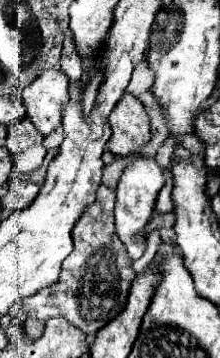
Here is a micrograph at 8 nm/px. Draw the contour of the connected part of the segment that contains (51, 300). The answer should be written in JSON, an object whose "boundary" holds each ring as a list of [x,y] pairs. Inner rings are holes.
{"boundary":[[[101,187],[99,193],[103,195],[103,199],[97,199],[95,205],[101,207],[101,213],[99,215],[83,213],[83,217],[77,219],[77,225],[73,227],[75,247],[71,255],[63,261],[57,283],[23,301],[27,317],[43,321],[51,317],[63,317],[69,323],[77,325],[77,329],[81,329],[85,335],[95,335],[123,309],[131,281],[135,279],[135,271],[131,267],[131,259],[125,253],[125,245],[121,245],[115,233],[115,225],[107,223],[113,213],[115,191]]]}

